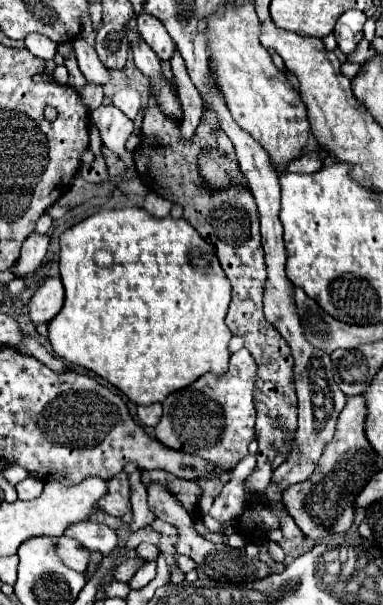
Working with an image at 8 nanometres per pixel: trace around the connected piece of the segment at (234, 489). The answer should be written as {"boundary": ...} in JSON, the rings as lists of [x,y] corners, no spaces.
{"boundary":[[[247,455],[233,471],[231,481],[221,491],[221,495],[215,499],[211,507],[211,517],[215,517],[219,523],[225,521],[237,521],[245,507],[245,493],[243,493],[243,481],[253,471],[256,465],[256,456]]]}

